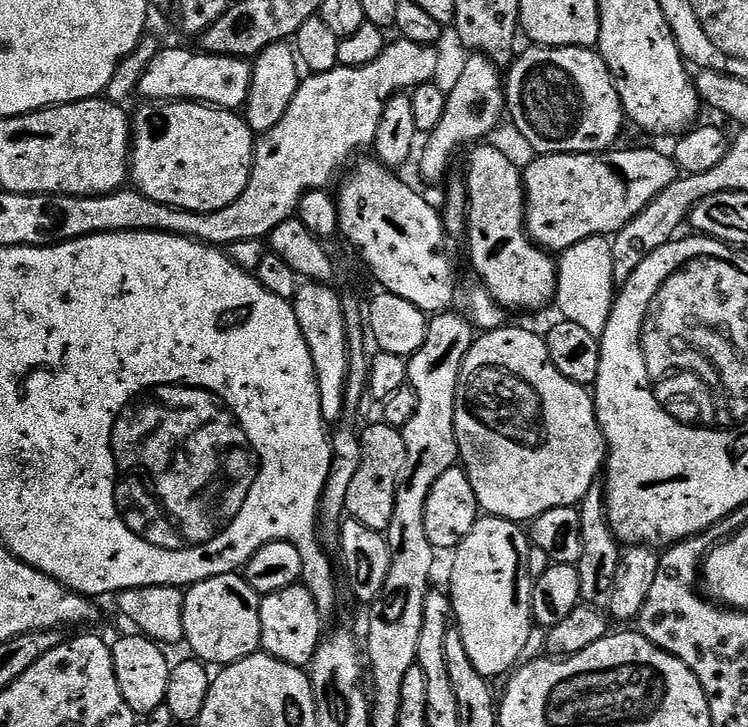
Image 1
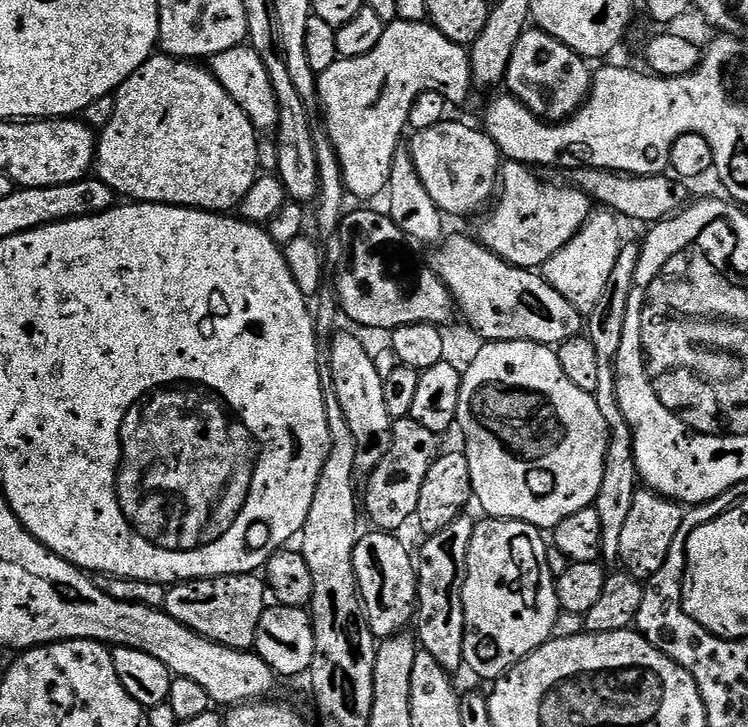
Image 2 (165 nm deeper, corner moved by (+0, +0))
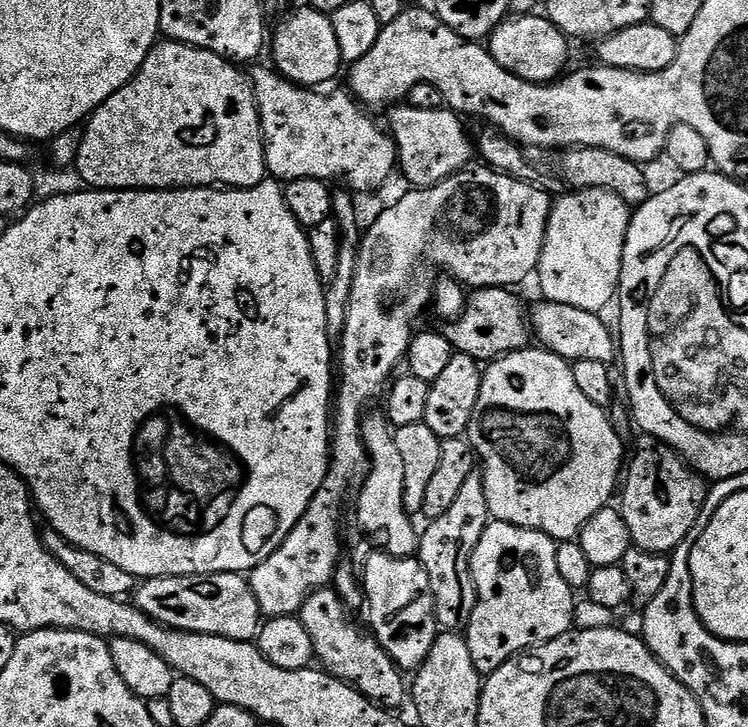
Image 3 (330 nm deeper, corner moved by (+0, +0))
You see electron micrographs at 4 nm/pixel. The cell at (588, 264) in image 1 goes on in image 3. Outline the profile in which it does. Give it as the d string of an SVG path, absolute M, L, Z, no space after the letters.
M582 190L561 195L553 203L552 213L546 226L546 238L540 255L540 296L550 302L558 302L562 306L574 306L578 310L586 310L597 314L603 313L608 303L617 299L620 291L620 271L622 270L622 254L628 233L630 205L622 202L618 194L610 194L606 190Z

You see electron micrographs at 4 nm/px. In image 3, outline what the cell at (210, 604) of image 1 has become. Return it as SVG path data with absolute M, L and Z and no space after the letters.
M211 572L208 576L154 576L137 587L134 603L149 619L163 628L179 632L252 642L262 627L258 598L254 598L251 583L239 572Z

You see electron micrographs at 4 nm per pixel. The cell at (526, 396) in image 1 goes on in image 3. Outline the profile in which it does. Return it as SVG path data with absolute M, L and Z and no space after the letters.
M529 346L520 352L511 352L509 356L502 356L498 360L493 360L483 369L482 390L478 390L478 406L474 406L474 414L470 418L470 426L466 433L466 439L472 446L472 451L478 457L479 467L482 469L484 477L484 489L486 490L486 502L488 503L488 515L492 520L501 520L507 524L513 524L519 528L529 528L535 532L541 532L549 536L551 540L575 540L580 535L582 526L598 514L598 510L609 507L608 500L617 495L618 485L622 480L622 469L626 464L626 452L624 456L624 444L621 433L614 430L609 413L603 408L594 406L590 398L578 390L578 385L574 383L572 364L555 356L540 346Z

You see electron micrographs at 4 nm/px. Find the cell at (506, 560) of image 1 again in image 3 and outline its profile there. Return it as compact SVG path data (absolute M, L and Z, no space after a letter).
M492 520L486 526L482 538L472 555L472 577L476 583L476 605L474 614L468 619L466 639L470 646L470 658L482 674L498 670L512 656L562 634L573 631L574 610L578 603L574 590L566 586L562 574L558 571L556 557L557 541L546 534L529 528L519 528L501 520Z

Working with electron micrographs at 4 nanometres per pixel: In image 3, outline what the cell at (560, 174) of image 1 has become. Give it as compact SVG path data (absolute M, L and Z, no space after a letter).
M469 166L464 171L454 174L450 178L446 178L442 182L438 182L429 188L421 188L419 190L408 190L401 200L396 200L372 225L367 225L366 231L363 233L359 249L356 254L356 273L354 274L354 286L350 290L350 302L346 308L346 326L344 333L338 337L338 391L334 396L334 435L330 440L330 463L328 473L324 479L324 487L318 490L318 494L314 494L314 498L310 502L310 506L306 510L306 514L302 514L302 518L294 526L294 530L290 530L290 534L286 538L286 542L282 542L282 546L278 546L278 550L274 550L274 554L270 554L270 558L266 558L266 562L262 562L256 568L253 568L250 573L250 583L254 590L254 598L258 598L258 606L260 607L260 615L264 618L275 618L277 616L296 616L300 608L306 602L306 598L311 592L316 592L319 588L329 587L333 583L337 568L342 563L340 557L340 519L344 516L344 499L348 496L348 491L357 483L358 477L365 471L368 462L368 451L364 449L364 439L360 433L362 417L369 411L370 406L376 399L383 397L386 392L386 385L393 379L396 367L405 363L408 355L408 347L414 335L414 327L412 323L423 314L432 302L432 286L434 283L433 273L424 272L424 264L429 264L432 268L440 268L441 273L453 276L455 280L467 286L469 289L477 288L507 288L511 289L512 284L520 284L528 275L535 273L540 267L540 255L542 254L542 246L546 238L546 226L548 219L552 213L554 203L553 197L544 189L536 187L534 184L527 184L524 180L515 180L513 176L507 176L504 172L498 172L494 168L487 166Z

